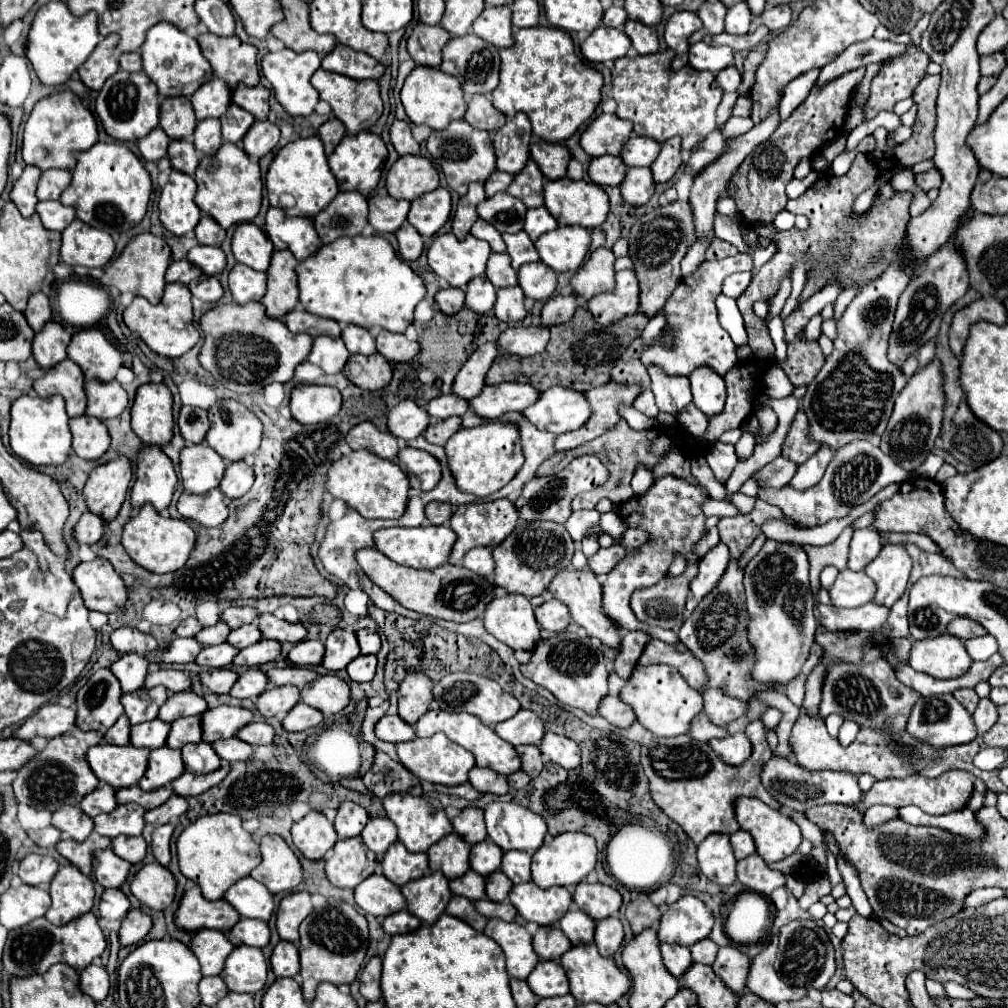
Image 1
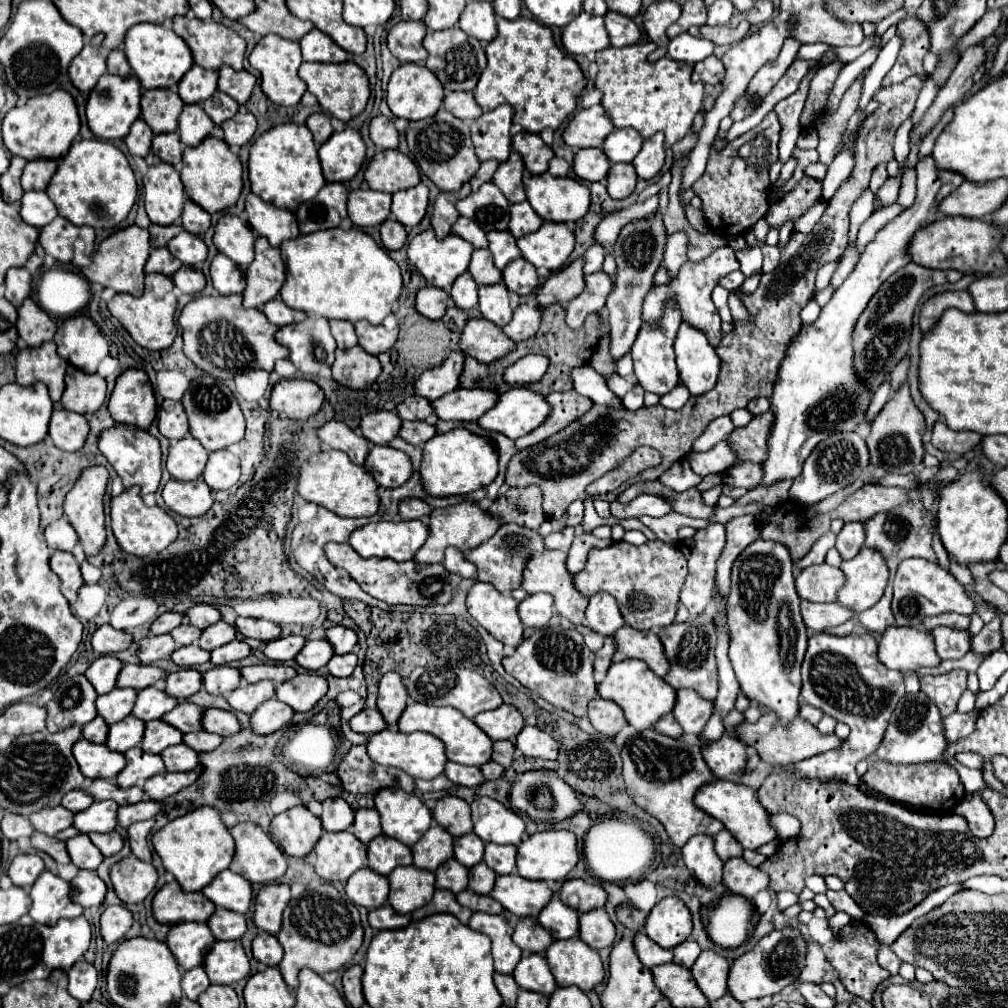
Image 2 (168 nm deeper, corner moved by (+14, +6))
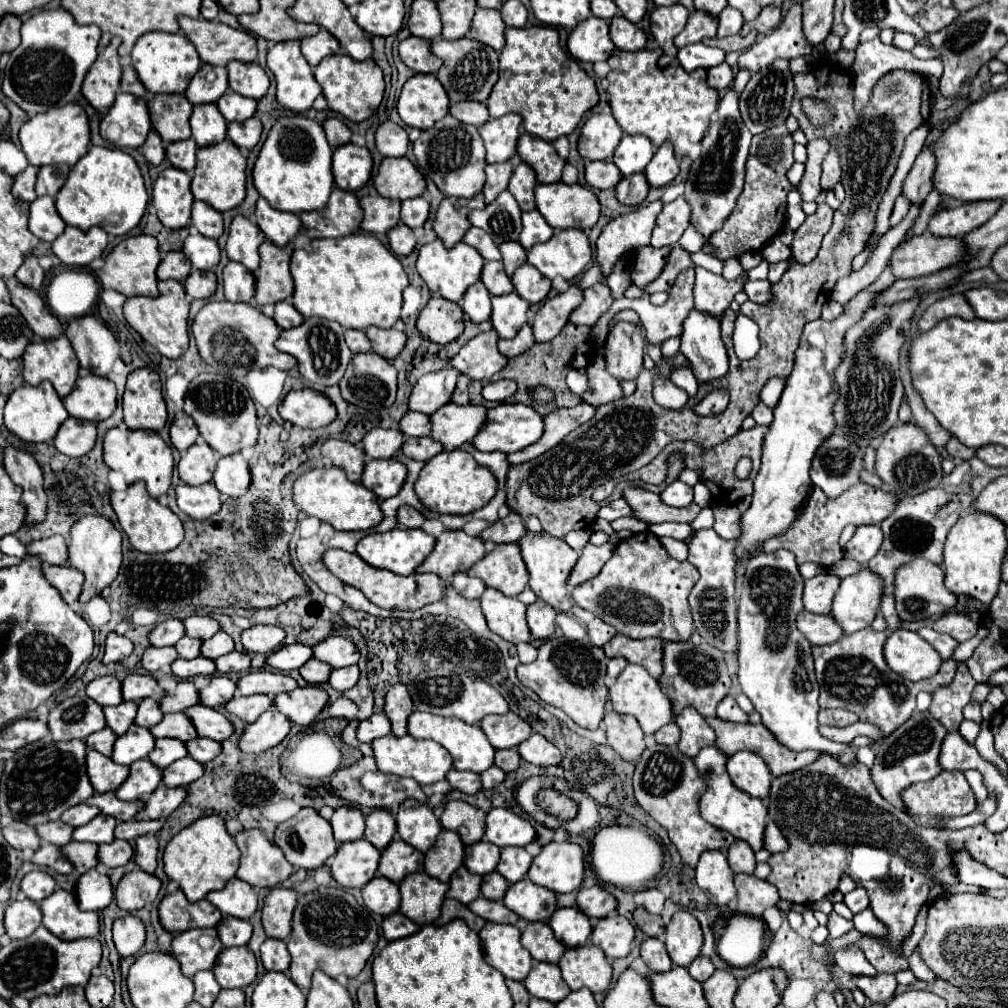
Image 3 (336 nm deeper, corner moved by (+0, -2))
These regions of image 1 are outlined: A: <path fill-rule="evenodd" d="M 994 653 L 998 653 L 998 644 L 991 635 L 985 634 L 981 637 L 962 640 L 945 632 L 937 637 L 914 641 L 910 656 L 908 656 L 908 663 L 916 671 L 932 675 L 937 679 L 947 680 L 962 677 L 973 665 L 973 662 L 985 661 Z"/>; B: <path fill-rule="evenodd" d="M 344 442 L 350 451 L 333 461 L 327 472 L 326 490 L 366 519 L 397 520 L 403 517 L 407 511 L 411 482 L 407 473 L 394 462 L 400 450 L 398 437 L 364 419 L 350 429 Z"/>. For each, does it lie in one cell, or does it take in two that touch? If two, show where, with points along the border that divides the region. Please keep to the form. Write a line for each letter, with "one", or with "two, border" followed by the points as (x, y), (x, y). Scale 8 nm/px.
A: two, border (964, 640), (963, 646), (973, 661)
B: two, border (350, 450), (367, 448), (384, 459), (393, 460)

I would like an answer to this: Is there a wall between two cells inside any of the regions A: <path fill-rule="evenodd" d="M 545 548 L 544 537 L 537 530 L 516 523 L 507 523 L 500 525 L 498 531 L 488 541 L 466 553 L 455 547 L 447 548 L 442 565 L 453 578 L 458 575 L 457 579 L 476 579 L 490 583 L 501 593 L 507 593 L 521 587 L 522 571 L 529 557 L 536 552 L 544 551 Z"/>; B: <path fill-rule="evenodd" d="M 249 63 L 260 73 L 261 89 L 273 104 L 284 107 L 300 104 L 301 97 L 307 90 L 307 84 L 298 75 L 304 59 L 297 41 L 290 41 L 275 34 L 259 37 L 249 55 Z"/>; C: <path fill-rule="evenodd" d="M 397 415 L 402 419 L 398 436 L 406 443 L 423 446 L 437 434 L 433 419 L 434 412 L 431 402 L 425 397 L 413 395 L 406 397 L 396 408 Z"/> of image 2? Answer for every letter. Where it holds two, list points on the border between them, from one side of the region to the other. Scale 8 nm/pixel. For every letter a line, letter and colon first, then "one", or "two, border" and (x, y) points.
A: two, border (465, 553), (464, 556), (476, 566), (476, 578)
B: one
C: two, border (402, 421), (406, 419), (427, 419), (430, 421)

